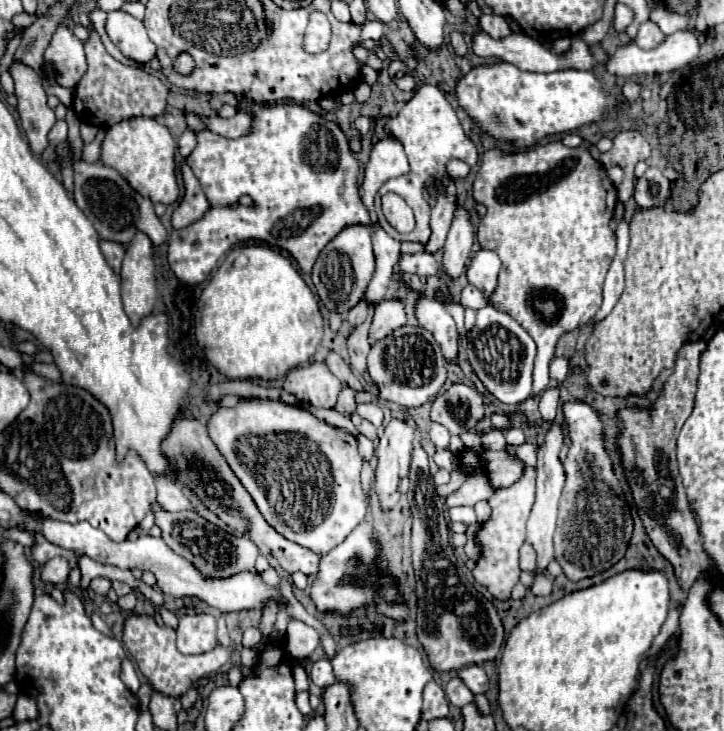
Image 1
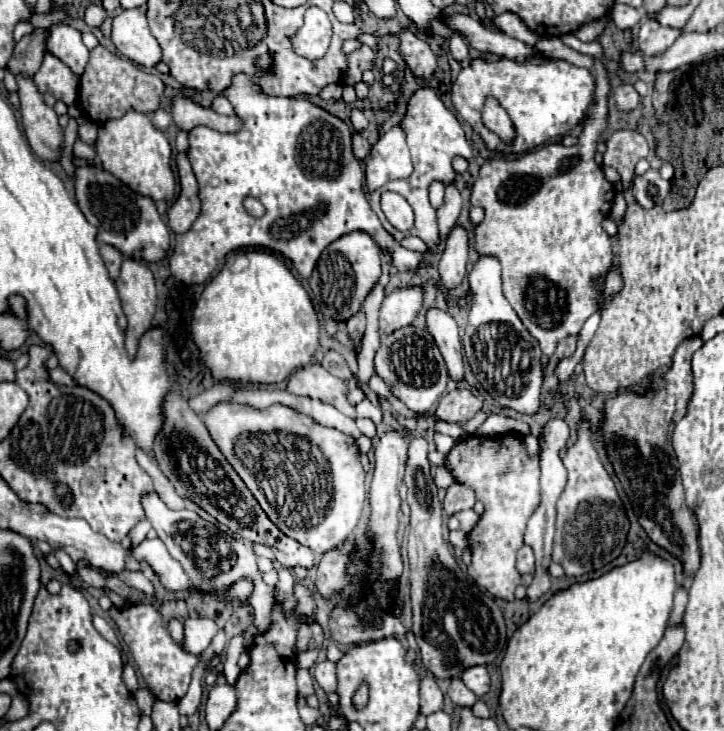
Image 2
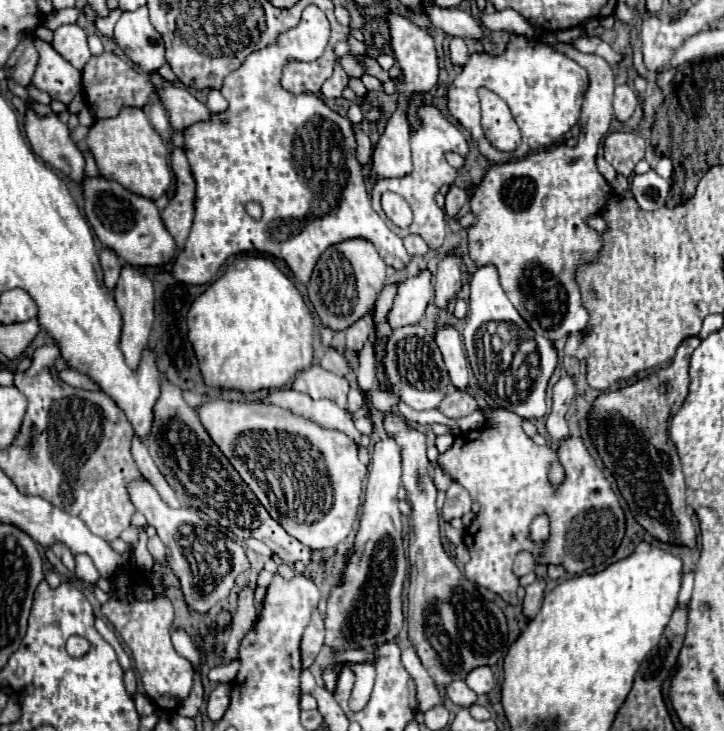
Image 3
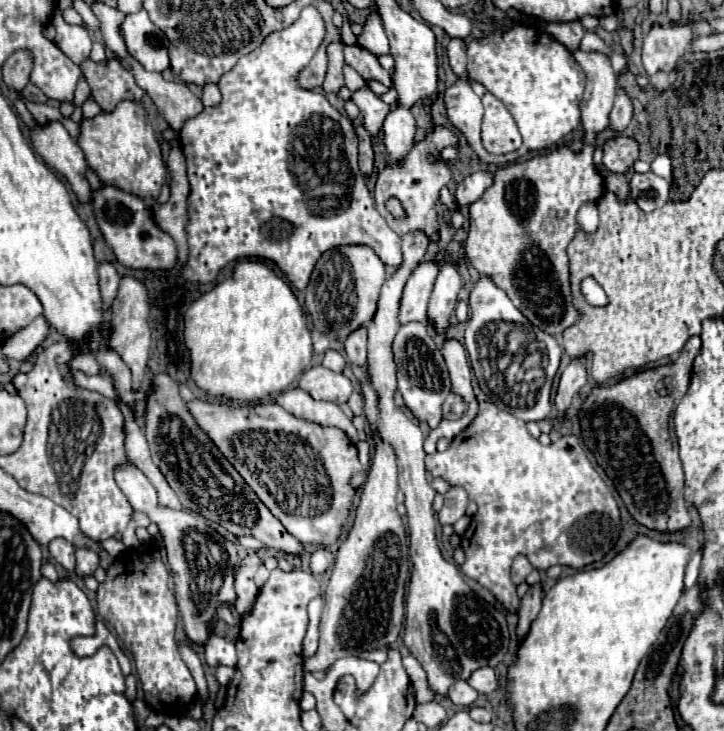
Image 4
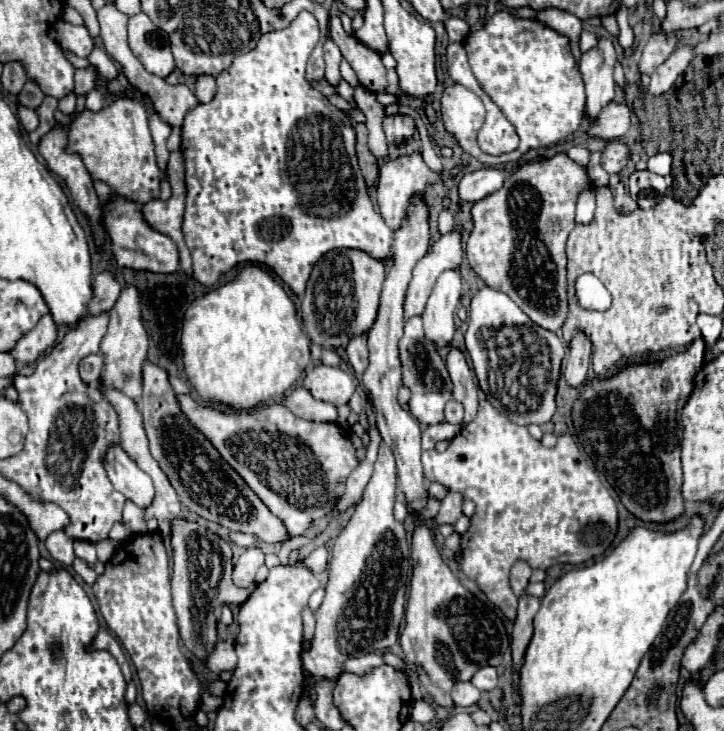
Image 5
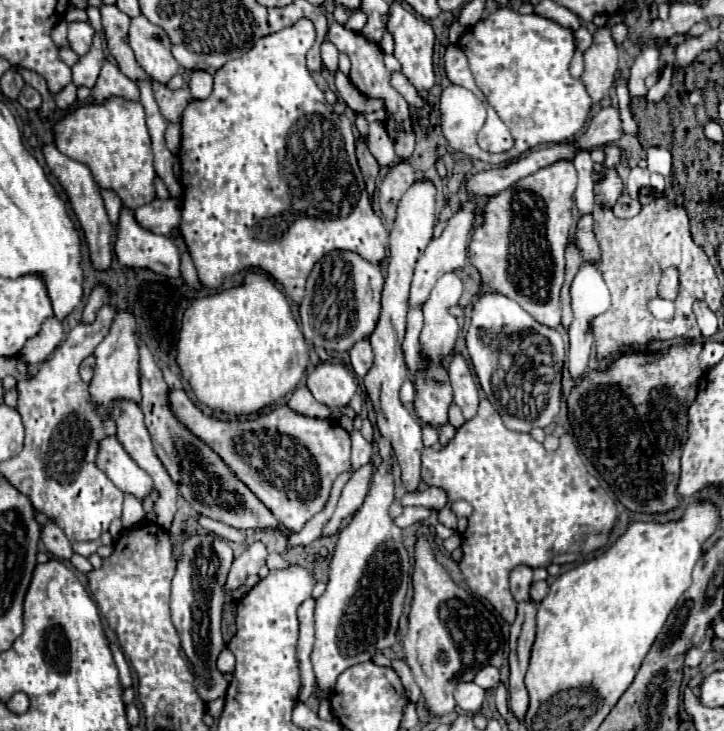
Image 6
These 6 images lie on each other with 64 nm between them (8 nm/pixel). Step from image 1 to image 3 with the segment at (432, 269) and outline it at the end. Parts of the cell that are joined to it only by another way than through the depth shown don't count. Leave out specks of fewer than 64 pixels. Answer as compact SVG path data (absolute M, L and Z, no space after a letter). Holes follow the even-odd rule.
M306 6L296 28L282 32L276 38L276 44L268 44L266 48L252 52L238 70L224 78L220 92L228 100L228 108L184 130L184 154L196 182L196 198L190 236L174 262L176 280L186 284L208 284L230 256L240 252L264 252L284 260L294 278L300 284L306 284L320 254L328 246L350 238L372 242L382 260L396 270L402 270L410 262L410 256L402 246L402 238L396 236L372 208L370 194L364 184L364 172L356 160L352 122L330 110L320 96L292 94L280 84L282 70L290 60L316 60L324 52L328 38L330 26L324 12L316 6ZM248 202L258 202L262 206L260 220L248 216Z

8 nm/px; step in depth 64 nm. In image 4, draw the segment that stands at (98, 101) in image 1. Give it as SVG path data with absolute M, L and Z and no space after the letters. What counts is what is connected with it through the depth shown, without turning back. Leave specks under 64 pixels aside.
M118 58L108 60L104 66L92 60L84 60L80 70L92 88L92 96L104 112L112 112L120 100L140 102L144 96L144 90L134 82L132 74Z

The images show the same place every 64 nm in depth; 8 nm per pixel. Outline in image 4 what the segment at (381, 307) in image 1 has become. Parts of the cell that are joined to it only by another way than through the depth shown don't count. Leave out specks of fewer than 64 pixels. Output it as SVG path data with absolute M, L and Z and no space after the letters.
M428 260L420 262L412 276L408 278L400 302L400 324L408 324L412 320L426 322L426 306L428 298L434 288L434 280L440 272L444 262L438 260Z

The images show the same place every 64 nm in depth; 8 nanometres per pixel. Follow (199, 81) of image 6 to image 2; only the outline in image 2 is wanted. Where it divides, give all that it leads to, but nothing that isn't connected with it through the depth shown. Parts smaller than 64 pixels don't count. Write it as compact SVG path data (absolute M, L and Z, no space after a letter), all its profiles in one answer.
M216 96L212 102L211 108L220 115L232 116L232 114L234 114L232 104L230 104L228 99L224 96Z

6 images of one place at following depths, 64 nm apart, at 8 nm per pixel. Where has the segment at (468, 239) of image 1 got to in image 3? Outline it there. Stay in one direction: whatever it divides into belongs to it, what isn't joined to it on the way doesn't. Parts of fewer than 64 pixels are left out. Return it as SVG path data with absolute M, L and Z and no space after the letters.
M456 254L446 256L436 272L436 296L434 296L434 306L440 310L446 310L450 300L460 292L462 288L462 270L460 270L460 258Z

